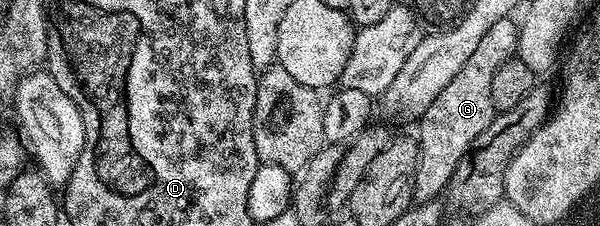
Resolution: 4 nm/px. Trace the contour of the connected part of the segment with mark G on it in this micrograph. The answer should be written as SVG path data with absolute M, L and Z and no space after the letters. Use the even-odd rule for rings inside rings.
M513 16L492 23L491 29L480 39L476 51L468 58L468 63L460 67L460 72L432 99L432 107L424 111L417 122L418 166L414 180L414 201L437 201L450 188L450 180L464 155L472 147L477 137L489 127L496 112L492 105L491 84L496 71L505 61L518 52L519 22ZM442 193L442 194L441 194Z

